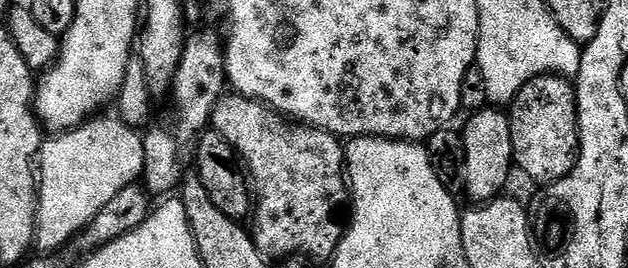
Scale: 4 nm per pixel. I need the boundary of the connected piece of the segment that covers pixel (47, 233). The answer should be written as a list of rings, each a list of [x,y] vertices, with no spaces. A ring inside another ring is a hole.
[[[99,115],[94,119],[83,122],[82,125],[77,126],[75,129],[70,129],[67,133],[61,133],[52,136],[50,139],[44,140],[42,149],[39,150],[39,156],[37,158],[37,184],[39,186],[39,210],[35,216],[35,239],[38,248],[43,248],[43,251],[59,251],[66,241],[71,241],[80,236],[83,230],[86,229],[94,217],[97,215],[97,211],[101,211],[101,207],[105,207],[105,203],[110,203],[111,200],[117,195],[121,195],[121,191],[125,187],[136,184],[143,176],[143,164],[145,163],[145,151],[143,150],[143,138],[138,128],[131,128],[123,120],[116,119],[114,116],[103,117],[107,115]]]

